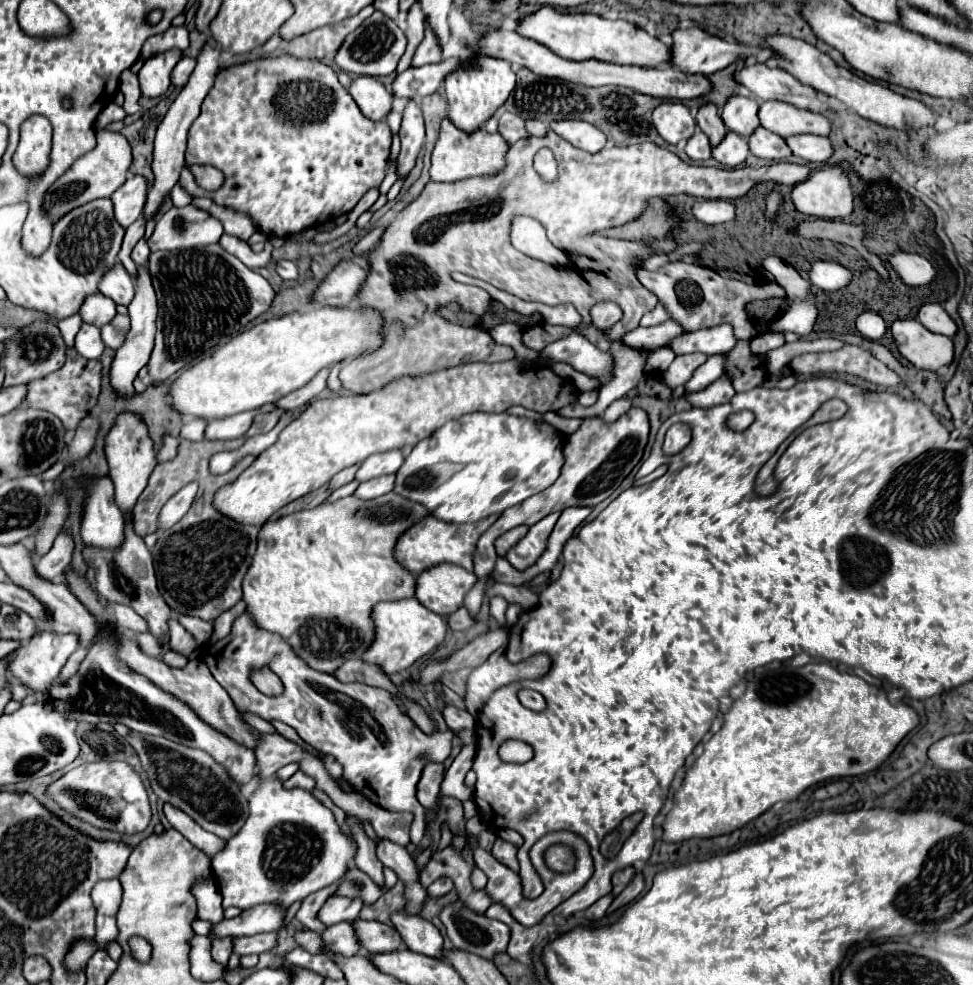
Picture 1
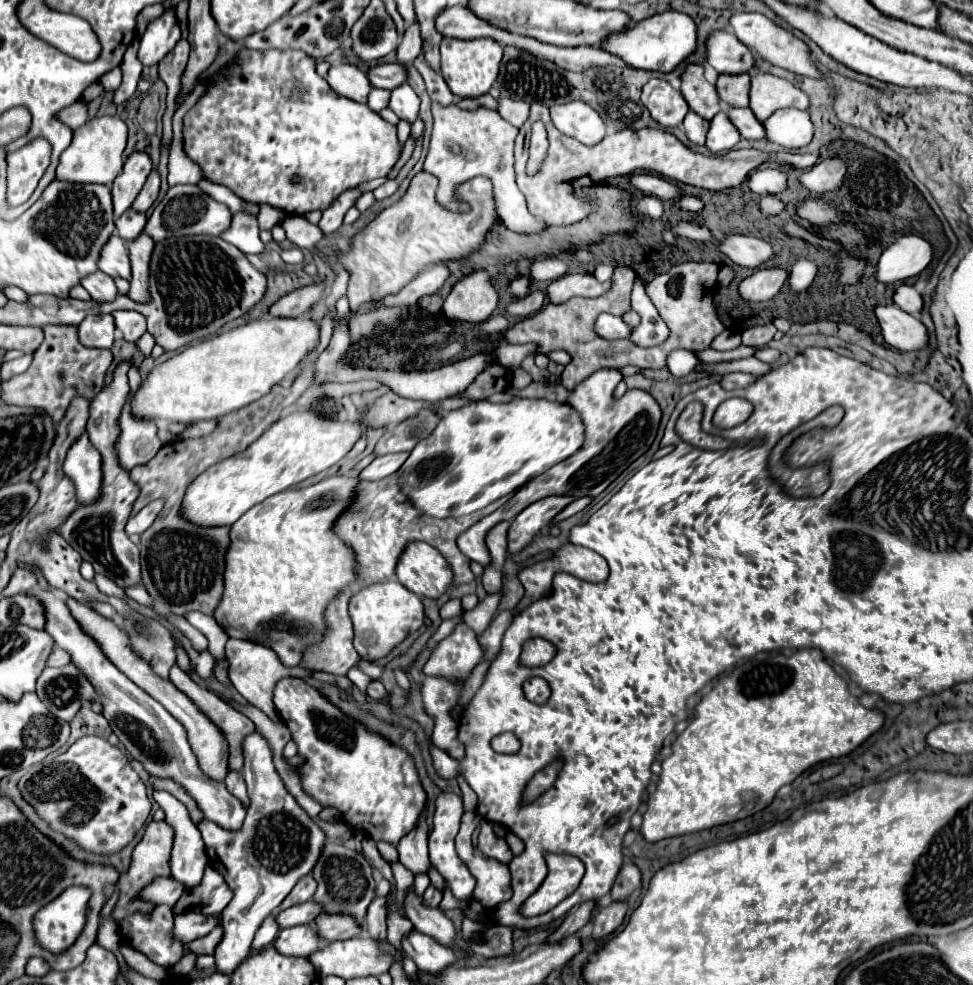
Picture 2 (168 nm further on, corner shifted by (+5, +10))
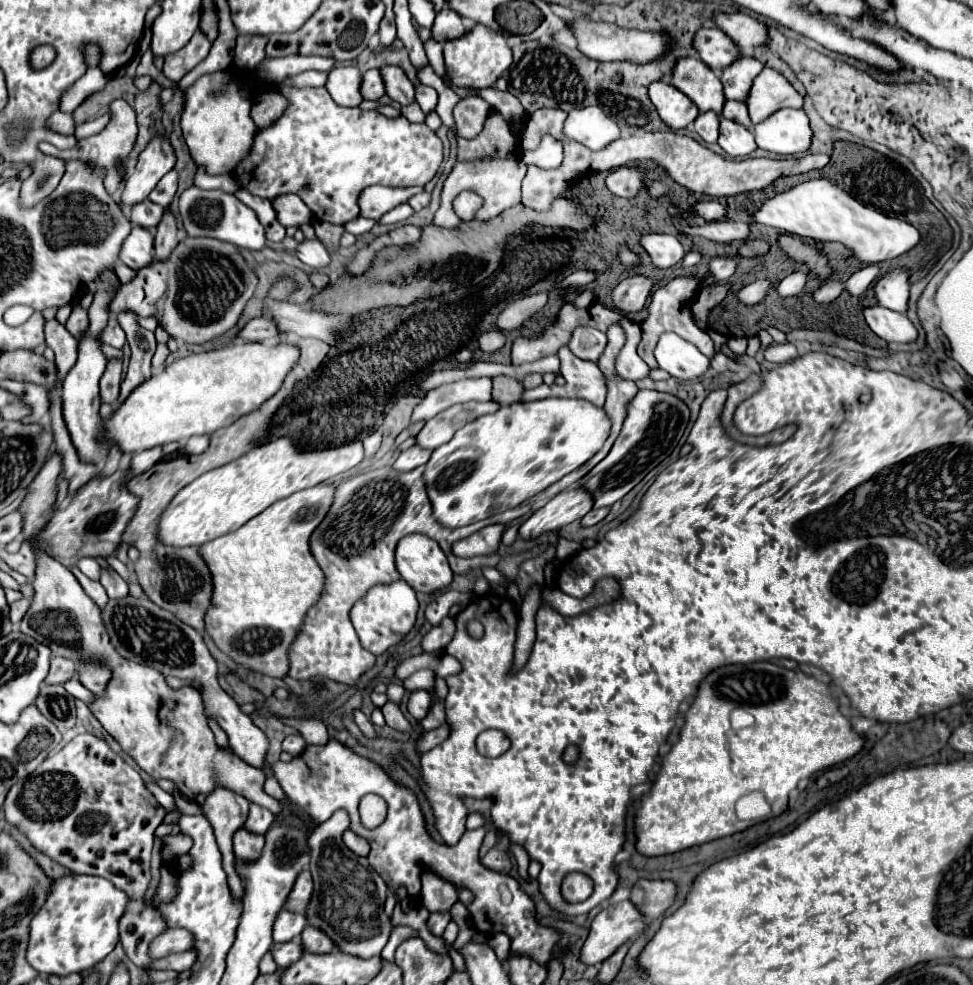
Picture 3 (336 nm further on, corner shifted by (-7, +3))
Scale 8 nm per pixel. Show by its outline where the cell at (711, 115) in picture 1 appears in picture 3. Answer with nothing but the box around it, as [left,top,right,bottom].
[672,57,722,113]

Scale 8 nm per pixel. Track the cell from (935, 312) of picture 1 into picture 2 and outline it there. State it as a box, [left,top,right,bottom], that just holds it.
[894,284,924,316]

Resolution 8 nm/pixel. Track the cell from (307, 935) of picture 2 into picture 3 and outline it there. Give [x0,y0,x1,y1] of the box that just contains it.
[272,941,302,969]

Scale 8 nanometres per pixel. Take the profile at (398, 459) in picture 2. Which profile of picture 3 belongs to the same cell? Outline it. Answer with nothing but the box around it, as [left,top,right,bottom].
[394,445,432,471]

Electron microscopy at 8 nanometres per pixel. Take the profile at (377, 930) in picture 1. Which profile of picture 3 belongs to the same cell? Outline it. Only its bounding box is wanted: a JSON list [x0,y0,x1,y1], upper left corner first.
[300,927,334,953]

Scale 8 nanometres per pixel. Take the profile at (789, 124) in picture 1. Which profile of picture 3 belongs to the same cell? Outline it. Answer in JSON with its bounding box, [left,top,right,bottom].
[746,67,802,125]

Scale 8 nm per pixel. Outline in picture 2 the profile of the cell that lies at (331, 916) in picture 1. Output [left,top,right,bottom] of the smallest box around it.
[278,900,324,928]

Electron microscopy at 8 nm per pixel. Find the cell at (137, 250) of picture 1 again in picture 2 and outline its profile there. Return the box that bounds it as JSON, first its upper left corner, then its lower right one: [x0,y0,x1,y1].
[116,210,146,242]

